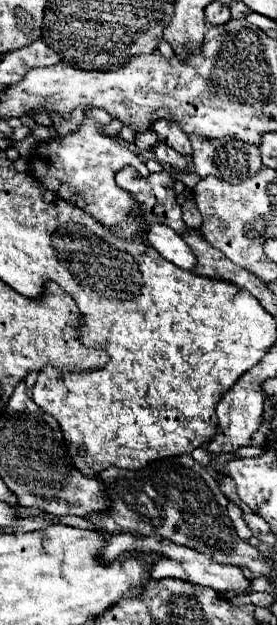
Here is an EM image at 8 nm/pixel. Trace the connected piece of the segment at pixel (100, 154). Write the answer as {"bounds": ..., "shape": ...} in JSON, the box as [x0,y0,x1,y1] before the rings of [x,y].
{"bounds":[31,118,149,224],"shape":[[[91,118],[83,120],[77,132],[41,142],[31,158],[31,172],[45,190],[51,190],[63,200],[73,202],[103,224],[123,222],[131,216],[131,208],[137,204],[137,200],[129,192],[121,190],[115,184],[115,174],[125,166],[135,168],[141,176],[149,176],[147,166],[125,146],[123,140],[103,136],[97,122],[93,122]]]}

